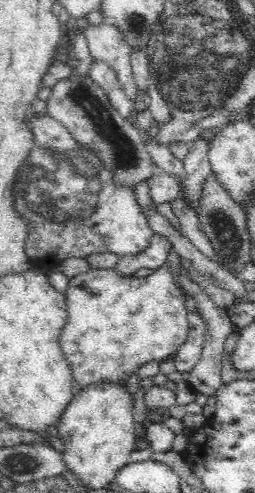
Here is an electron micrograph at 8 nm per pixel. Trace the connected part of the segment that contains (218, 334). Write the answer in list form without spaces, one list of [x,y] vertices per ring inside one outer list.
[[[183,272],[182,278],[176,280],[177,284],[180,284],[186,292],[190,293],[192,297],[196,300],[197,312],[201,315],[201,318],[204,320],[206,324],[205,331],[205,342],[203,345],[203,352],[200,358],[200,361],[194,365],[194,367],[189,371],[191,373],[188,378],[188,382],[191,385],[192,389],[198,394],[200,400],[203,400],[205,397],[216,395],[218,389],[221,387],[222,383],[222,375],[220,372],[222,371],[222,359],[224,359],[224,341],[233,330],[233,323],[231,322],[230,316],[227,313],[225,308],[221,308],[216,306],[210,300],[210,296],[206,294],[198,284],[193,283],[188,279],[188,273]]]

